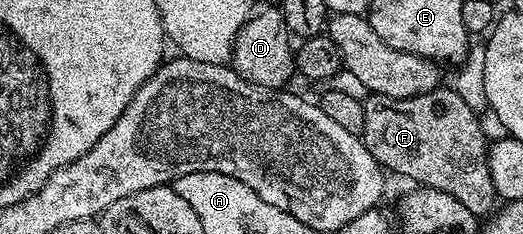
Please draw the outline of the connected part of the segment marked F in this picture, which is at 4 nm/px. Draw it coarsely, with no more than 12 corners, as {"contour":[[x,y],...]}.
{"contour":[[453,88],[372,94],[385,171],[479,218],[498,197],[479,115]]}

